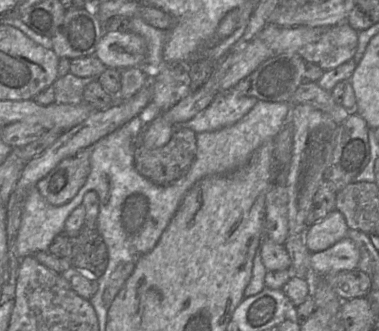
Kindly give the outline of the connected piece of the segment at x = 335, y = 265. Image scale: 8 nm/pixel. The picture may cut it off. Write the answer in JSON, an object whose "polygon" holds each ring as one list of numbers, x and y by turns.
{"polygon":[[348,236,328,249,314,252,310,256,310,268,314,276,355,270,358,262,359,251]]}

